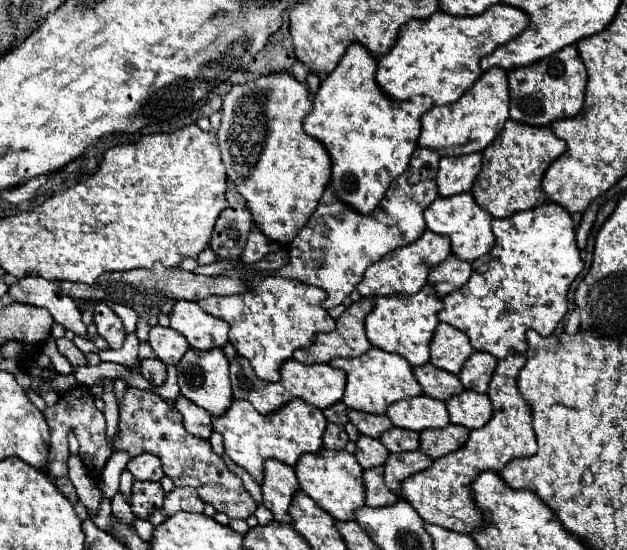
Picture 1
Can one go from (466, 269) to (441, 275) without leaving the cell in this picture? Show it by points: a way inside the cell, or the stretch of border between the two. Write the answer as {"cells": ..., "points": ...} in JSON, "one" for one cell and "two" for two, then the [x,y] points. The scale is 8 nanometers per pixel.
{"cells":"one","points":[[456,277]]}

